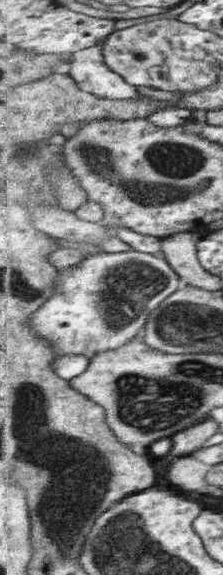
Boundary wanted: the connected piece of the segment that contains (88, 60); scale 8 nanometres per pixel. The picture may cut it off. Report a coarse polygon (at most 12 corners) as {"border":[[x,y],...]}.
{"border":[[103,45],[73,53],[79,89],[110,100],[141,98],[104,63]]}

